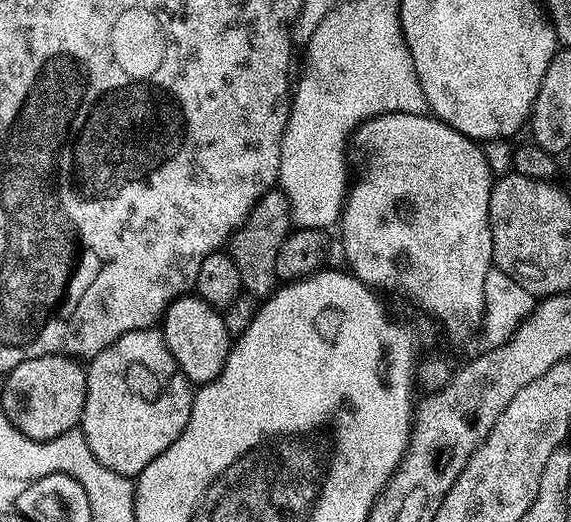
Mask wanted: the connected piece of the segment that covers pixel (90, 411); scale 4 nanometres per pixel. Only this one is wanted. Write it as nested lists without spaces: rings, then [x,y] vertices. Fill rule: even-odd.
[[[161,328],[137,329],[89,358],[80,432],[92,455],[96,455],[104,467],[134,479],[144,471],[144,467],[148,467],[148,463],[152,463],[152,459],[156,459],[156,455],[176,443],[184,427],[188,427],[193,402],[192,382],[180,371],[172,351],[168,351]]]

